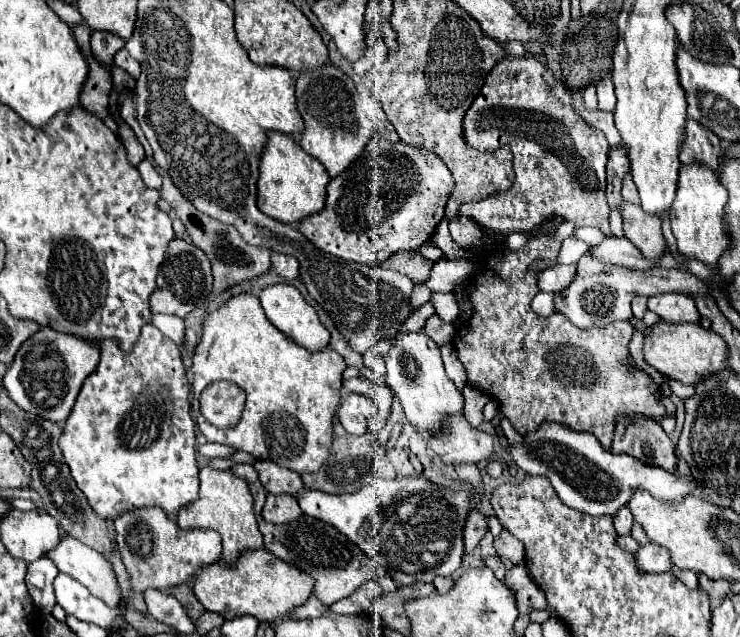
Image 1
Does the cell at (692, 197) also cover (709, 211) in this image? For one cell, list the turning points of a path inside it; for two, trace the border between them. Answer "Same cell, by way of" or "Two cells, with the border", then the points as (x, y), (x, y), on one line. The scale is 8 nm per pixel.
Same cell, by way of (701, 204)

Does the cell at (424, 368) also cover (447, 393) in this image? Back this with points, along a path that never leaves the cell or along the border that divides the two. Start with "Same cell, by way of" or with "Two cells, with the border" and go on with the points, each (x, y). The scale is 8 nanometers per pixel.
Same cell, by way of (439, 386)

